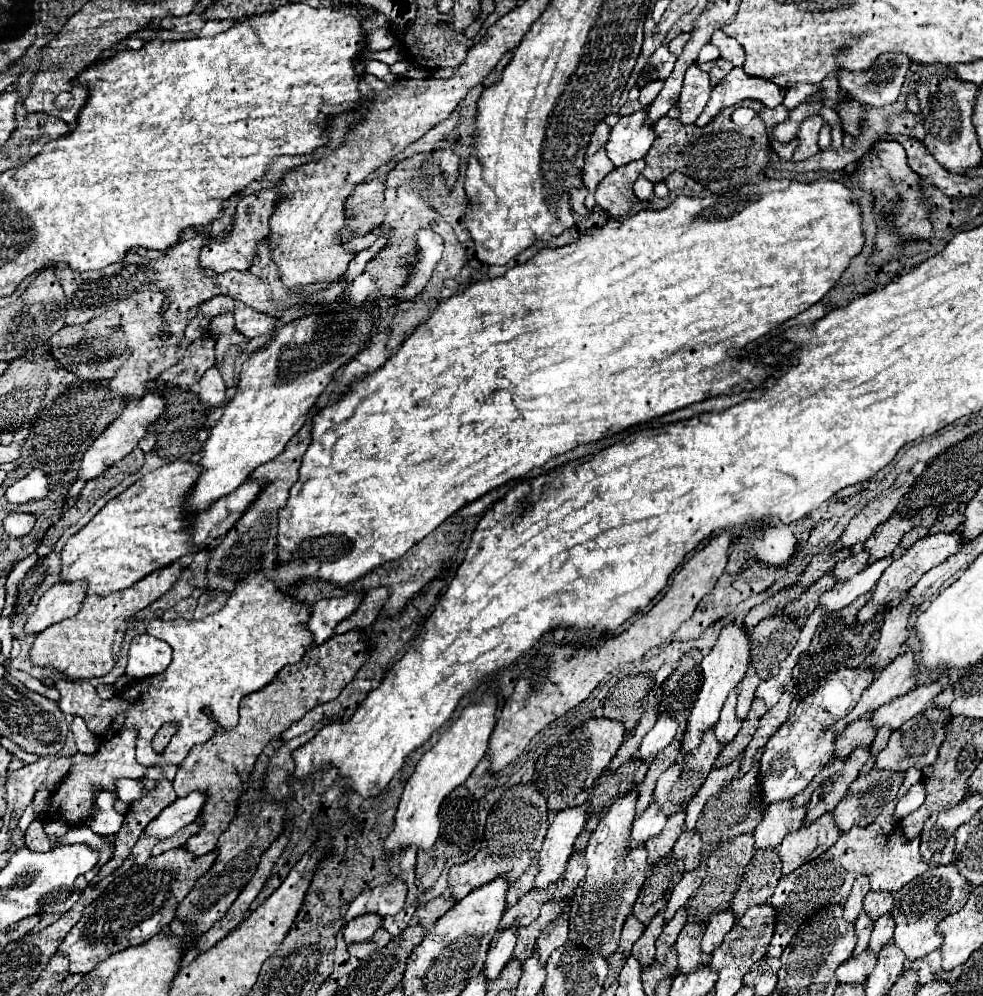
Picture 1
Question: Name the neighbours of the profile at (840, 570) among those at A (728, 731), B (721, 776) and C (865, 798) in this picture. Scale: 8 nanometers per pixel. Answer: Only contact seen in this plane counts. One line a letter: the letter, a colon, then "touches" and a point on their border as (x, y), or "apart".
A: apart
B: apart
C: apart

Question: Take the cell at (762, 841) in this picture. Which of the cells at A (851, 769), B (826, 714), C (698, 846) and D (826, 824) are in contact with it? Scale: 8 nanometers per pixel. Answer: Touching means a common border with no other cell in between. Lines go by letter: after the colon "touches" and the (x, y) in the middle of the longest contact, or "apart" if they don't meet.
A: touches (804, 816)
B: touches (778, 801)
C: touches (760, 820)
D: touches (788, 834)

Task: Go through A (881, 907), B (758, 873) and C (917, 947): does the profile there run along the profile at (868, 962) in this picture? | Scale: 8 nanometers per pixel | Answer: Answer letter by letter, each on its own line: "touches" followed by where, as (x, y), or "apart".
A: apart
B: apart
C: apart

